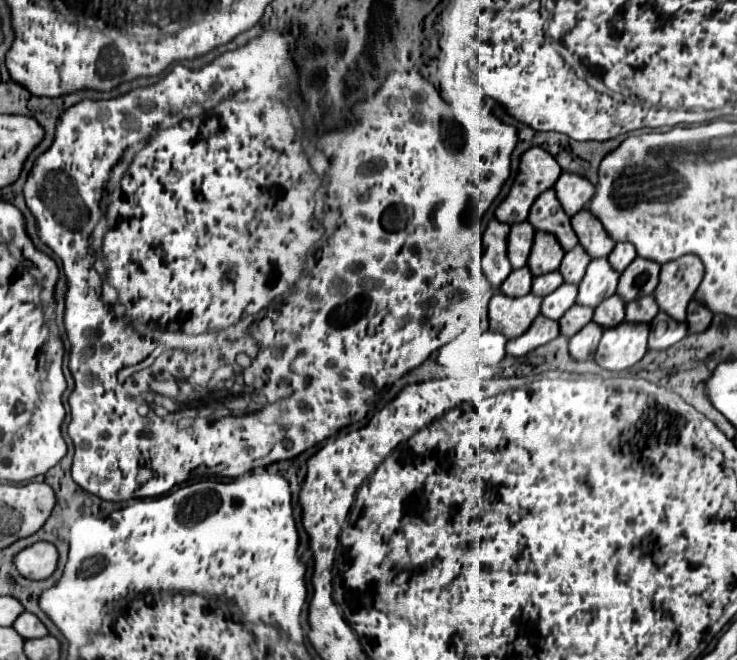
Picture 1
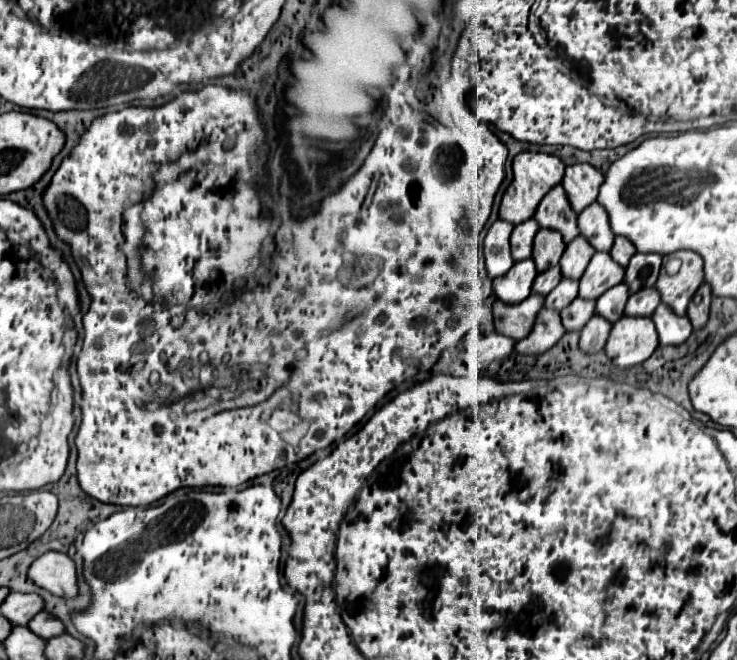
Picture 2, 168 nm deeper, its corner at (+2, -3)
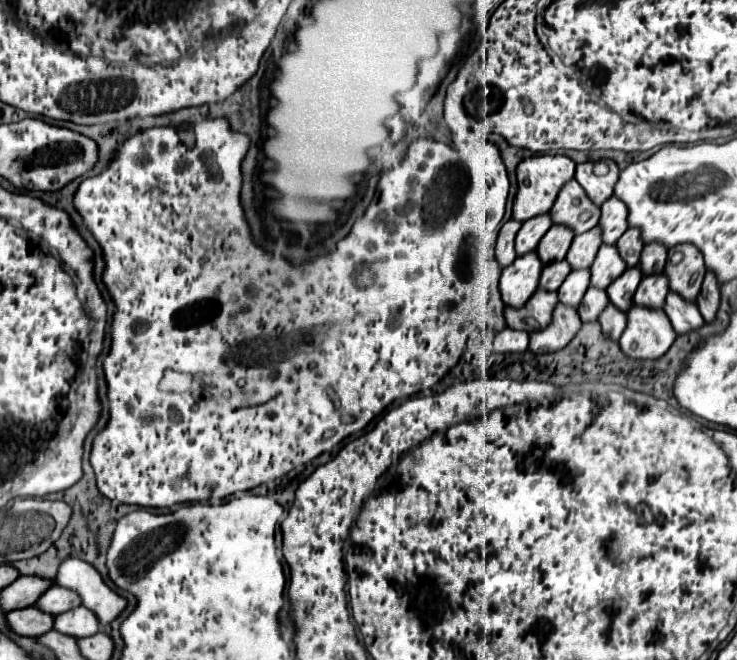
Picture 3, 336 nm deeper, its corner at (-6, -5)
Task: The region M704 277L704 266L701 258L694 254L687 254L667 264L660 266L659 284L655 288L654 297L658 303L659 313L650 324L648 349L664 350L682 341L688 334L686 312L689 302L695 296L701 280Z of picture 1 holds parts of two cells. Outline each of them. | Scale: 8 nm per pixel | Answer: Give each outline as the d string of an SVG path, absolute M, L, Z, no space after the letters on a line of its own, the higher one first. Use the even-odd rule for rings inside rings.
M694 254L683 255L660 266L659 284L654 292L659 309L679 322L686 321L688 304L703 277L703 262Z
M659 310L650 324L648 349L664 350L682 341L688 334L686 321L679 322Z

